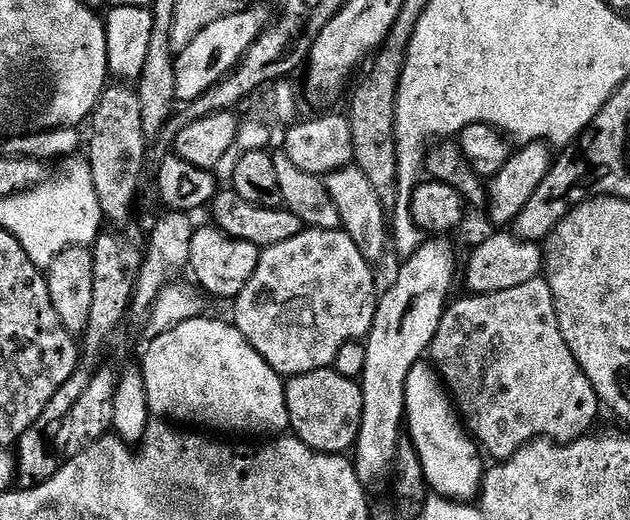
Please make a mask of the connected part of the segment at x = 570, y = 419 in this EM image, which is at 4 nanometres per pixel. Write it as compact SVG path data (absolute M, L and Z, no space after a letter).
M538 277L527 281L527 285L515 285L515 289L503 289L499 293L490 295L470 294L465 298L469 299L461 299L458 303L453 301L446 306L445 316L439 321L439 329L433 338L431 362L441 375L441 382L445 384L453 405L457 408L457 414L460 415L466 431L473 436L478 448L488 458L490 455L490 460L500 461L510 459L519 448L532 443L535 439L552 439L555 443L574 443L575 440L590 434L594 430L593 422L597 419L597 411L599 412L599 400L591 381L587 381L579 361L575 361L571 349L567 349L567 341L563 341L563 333L559 329L559 317L555 313L555 297L551 297L549 282L544 277Z

